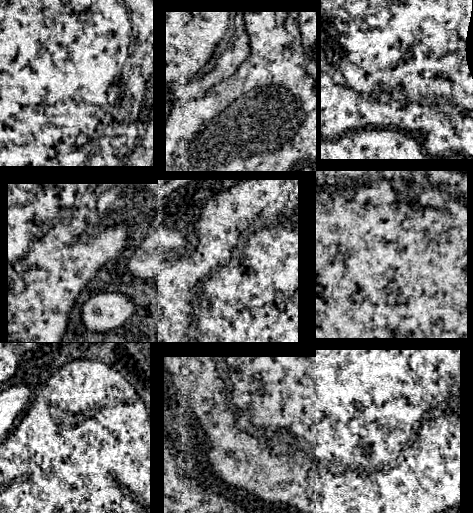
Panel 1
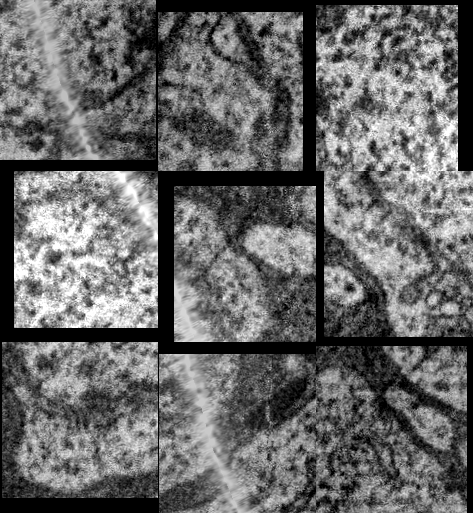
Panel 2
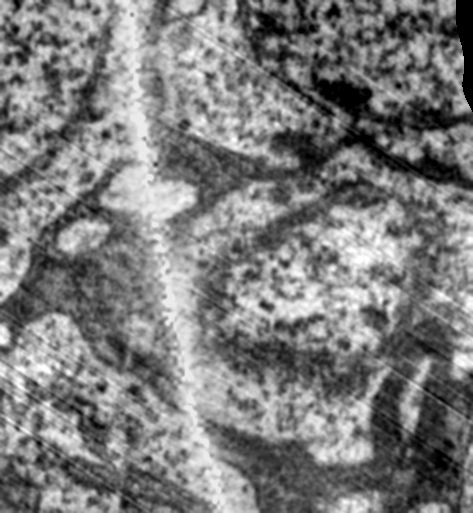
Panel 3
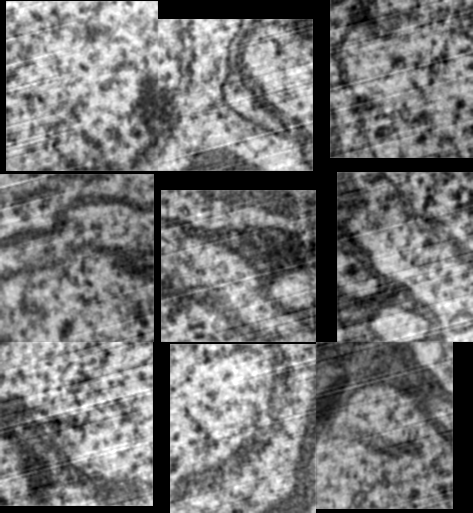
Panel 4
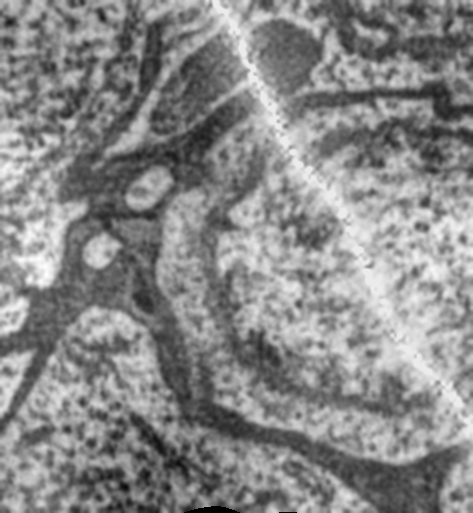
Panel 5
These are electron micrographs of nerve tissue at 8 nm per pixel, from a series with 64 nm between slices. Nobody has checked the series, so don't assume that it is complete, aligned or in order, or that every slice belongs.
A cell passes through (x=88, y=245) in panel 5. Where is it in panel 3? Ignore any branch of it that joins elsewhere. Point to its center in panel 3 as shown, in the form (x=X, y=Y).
(x=86, y=233)

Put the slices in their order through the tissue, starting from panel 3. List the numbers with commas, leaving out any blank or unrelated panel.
3, 2, 4, 1, 5

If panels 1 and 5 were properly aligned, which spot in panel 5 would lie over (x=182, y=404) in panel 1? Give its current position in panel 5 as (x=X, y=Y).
(x=190, y=332)

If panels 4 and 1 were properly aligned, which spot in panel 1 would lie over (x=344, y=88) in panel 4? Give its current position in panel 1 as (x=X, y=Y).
(x=134, y=61)

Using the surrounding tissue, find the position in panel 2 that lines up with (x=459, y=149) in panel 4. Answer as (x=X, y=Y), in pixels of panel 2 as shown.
(x=410, y=149)

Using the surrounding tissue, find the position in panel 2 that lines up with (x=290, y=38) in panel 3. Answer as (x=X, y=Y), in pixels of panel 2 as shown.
(x=137, y=45)

